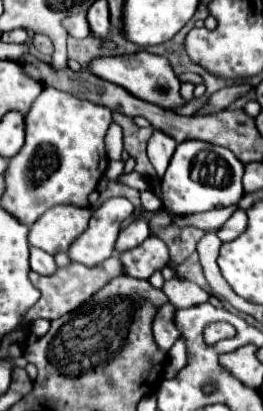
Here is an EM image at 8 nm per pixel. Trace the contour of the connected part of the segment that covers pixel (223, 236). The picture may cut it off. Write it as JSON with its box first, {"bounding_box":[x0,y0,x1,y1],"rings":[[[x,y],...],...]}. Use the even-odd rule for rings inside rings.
{"bounding_box":[217,209,247,241],"rings":[[[237,209],[237,211],[229,217],[229,221],[217,231],[217,237],[219,237],[221,241],[233,241],[233,239],[237,239],[237,237],[245,231],[245,227],[247,227],[247,215],[245,215],[245,211]]]}

